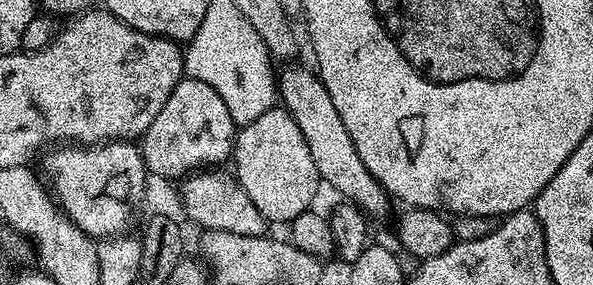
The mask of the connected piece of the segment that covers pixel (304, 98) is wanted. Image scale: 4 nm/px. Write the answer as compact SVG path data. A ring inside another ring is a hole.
M287 66L284 72L280 71L277 76L277 96L281 101L282 107L287 109L287 113L293 118L293 122L297 122L298 128L301 130L302 136L305 138L305 146L309 146L309 154L313 154L313 166L317 166L319 171L319 179L324 185L327 184L331 188L336 188L340 192L344 201L356 204L359 209L362 210L368 217L374 218L374 216L383 216L387 211L390 210L392 201L389 199L385 189L381 186L381 182L377 182L377 178L373 178L373 174L369 174L369 170L361 162L361 154L357 154L357 146L353 146L353 142L349 138L349 134L345 130L345 126L341 122L341 114L337 114L337 106L333 106L333 98L329 98L329 90L325 90L322 80L319 79L318 75L314 71L311 72L307 68L291 68L295 66Z

